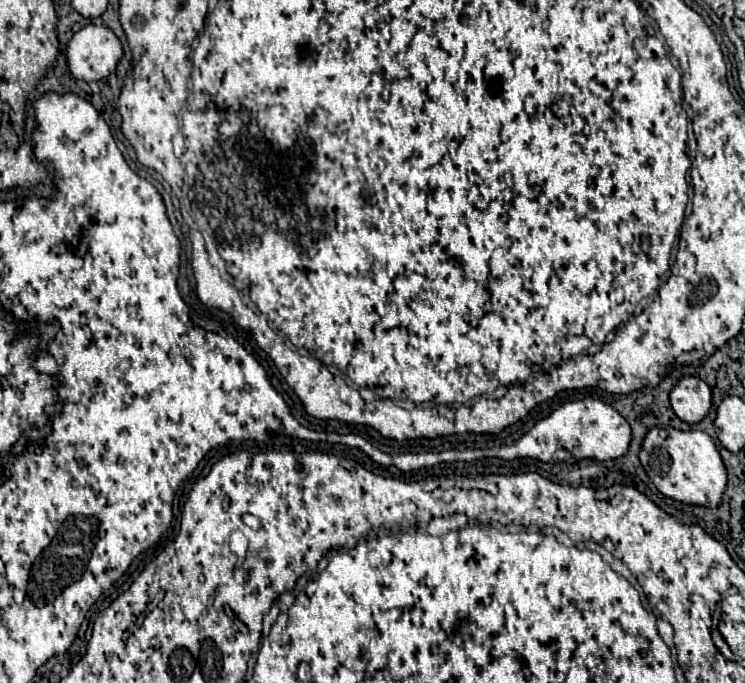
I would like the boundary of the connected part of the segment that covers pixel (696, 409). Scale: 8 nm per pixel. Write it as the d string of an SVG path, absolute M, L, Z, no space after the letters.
M684 376L672 388L670 404L680 420L698 424L712 406L710 386L696 376Z

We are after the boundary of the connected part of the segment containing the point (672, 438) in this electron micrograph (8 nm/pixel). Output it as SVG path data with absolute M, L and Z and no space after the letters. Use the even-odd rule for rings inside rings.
M650 428L642 440L640 462L654 482L654 486L668 498L698 504L698 506L720 506L722 494L726 490L726 468L722 458L706 432L700 430L676 430L668 428Z

